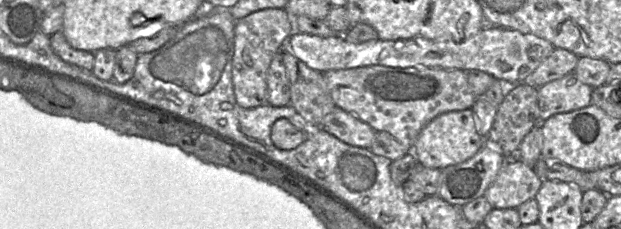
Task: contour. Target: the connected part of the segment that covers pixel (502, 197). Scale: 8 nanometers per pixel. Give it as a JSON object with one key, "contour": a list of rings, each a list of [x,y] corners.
{"contour":[[[507,159],[483,196],[492,208],[517,208],[535,198],[543,181],[521,160]]]}

